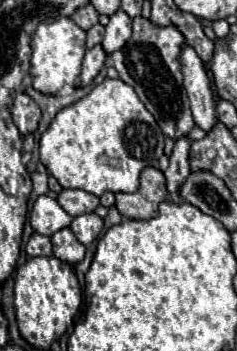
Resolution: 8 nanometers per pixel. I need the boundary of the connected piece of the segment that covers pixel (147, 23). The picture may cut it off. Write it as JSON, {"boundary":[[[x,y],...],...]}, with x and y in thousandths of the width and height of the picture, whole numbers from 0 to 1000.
{"boundary":[[[565,48],[565,88],[540,123],[481,145],[473,185],[489,191],[506,225],[540,236],[591,288],[616,299],[616,311],[650,328],[667,356],[684,362],[692,385],[751,396],[751,385],[793,385],[819,362],[819,339],[793,299],[785,254],[768,248],[768,191],[759,191],[759,151],[785,134],[776,100],[734,77],[667,77],[641,66],[641,54]]]}

